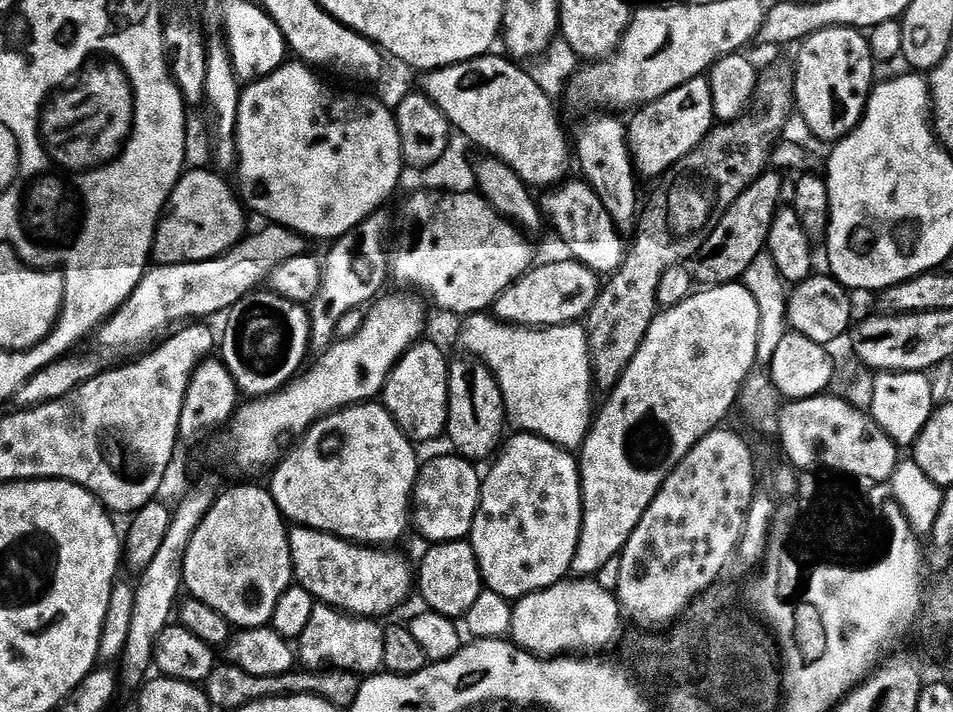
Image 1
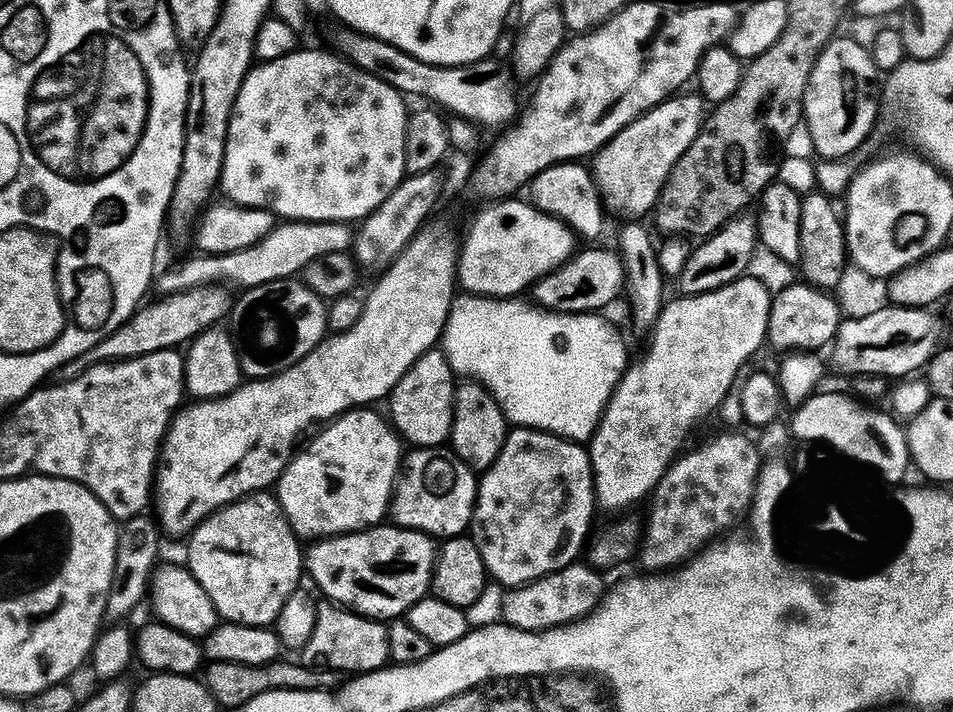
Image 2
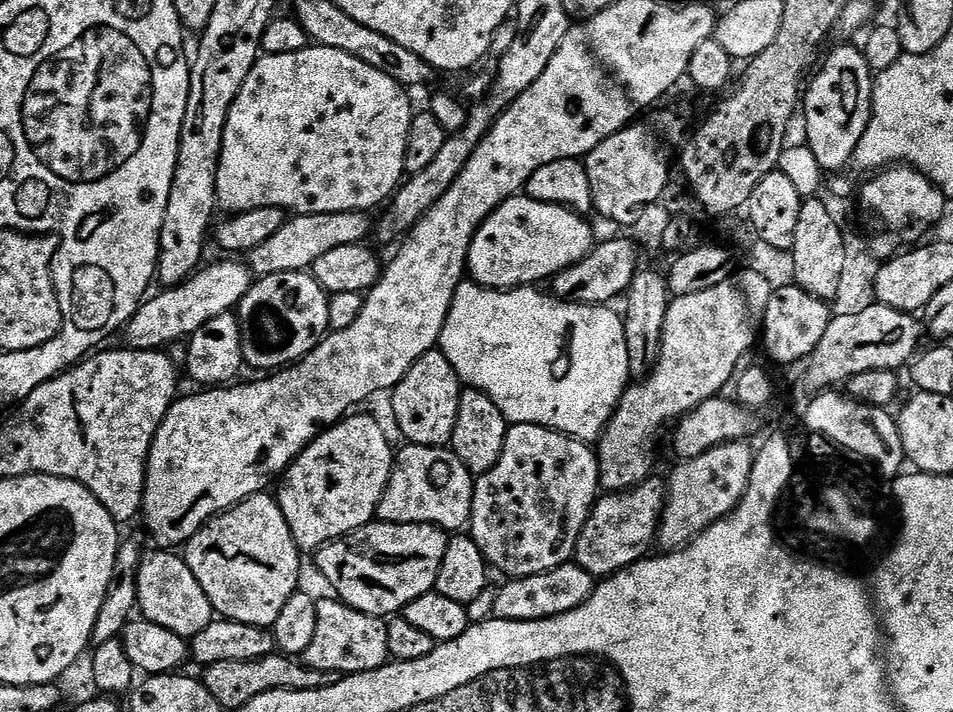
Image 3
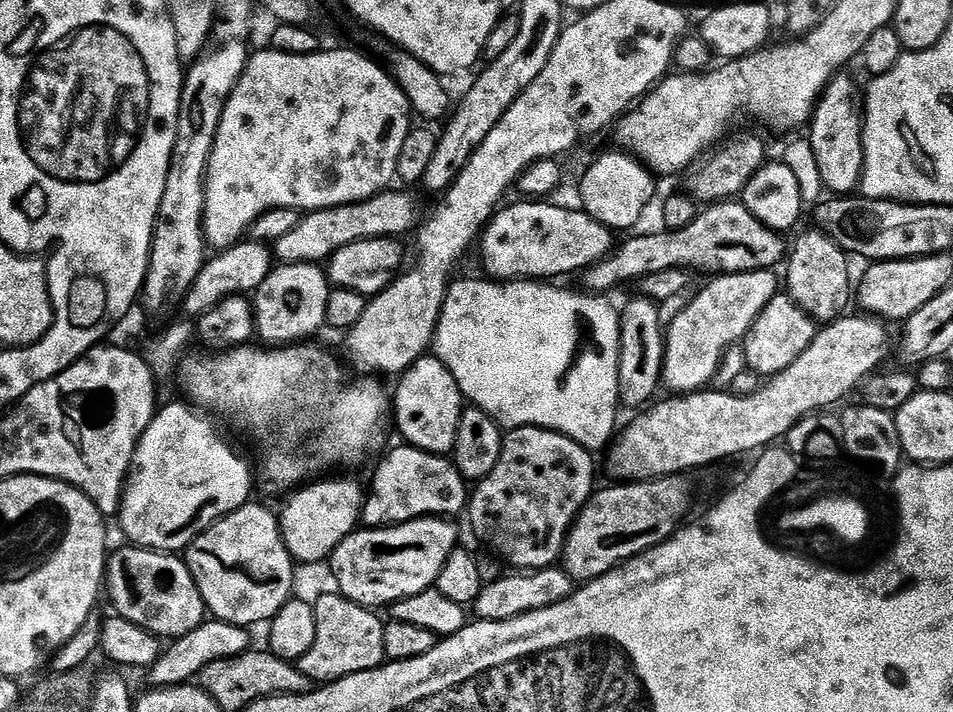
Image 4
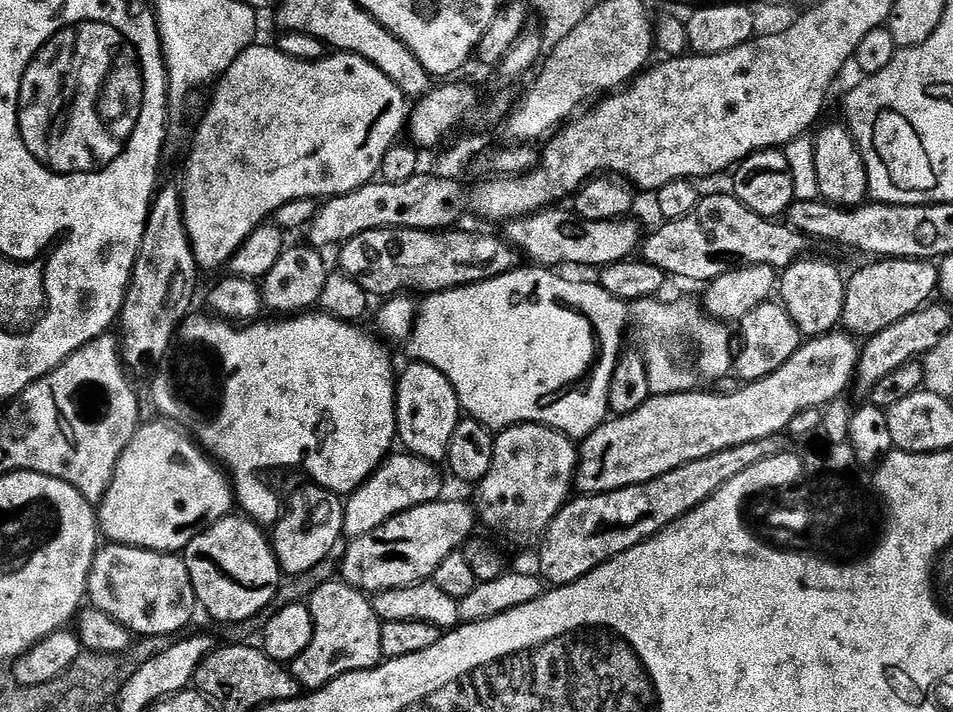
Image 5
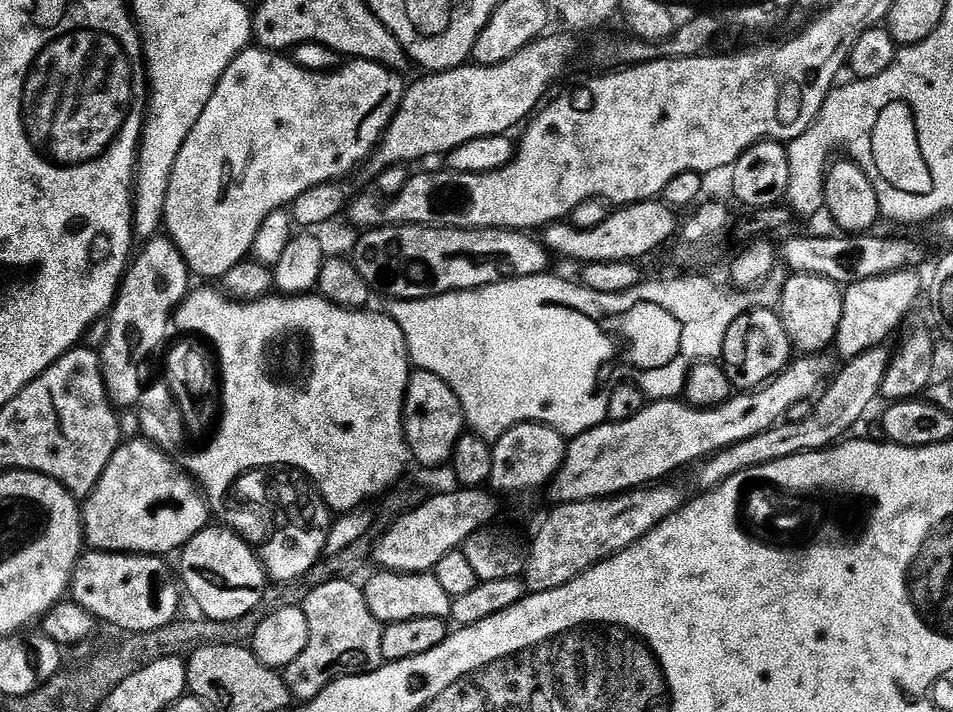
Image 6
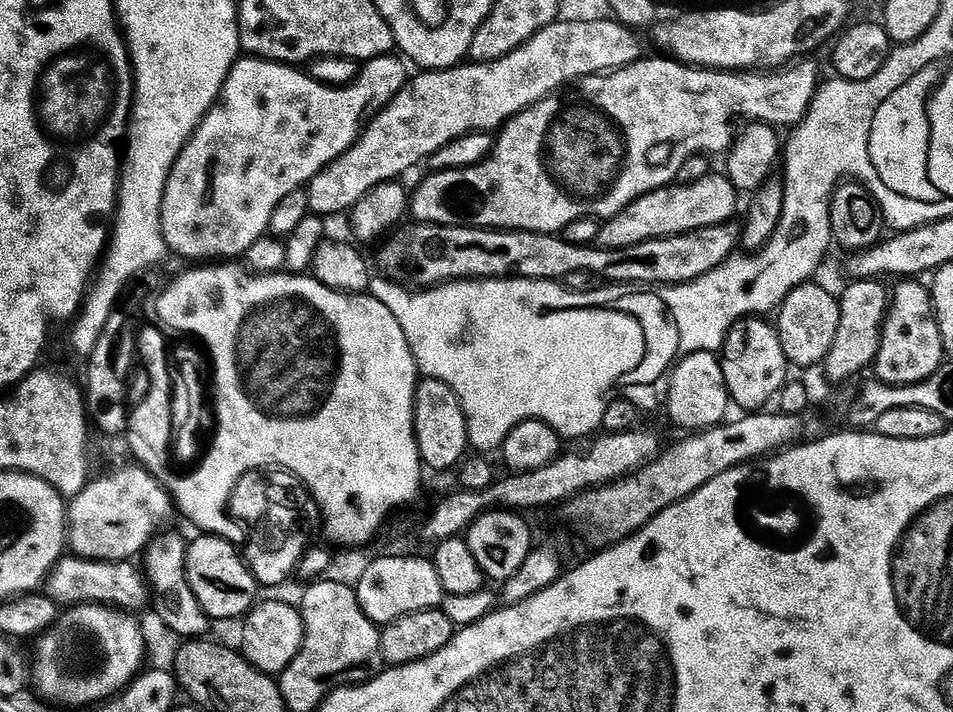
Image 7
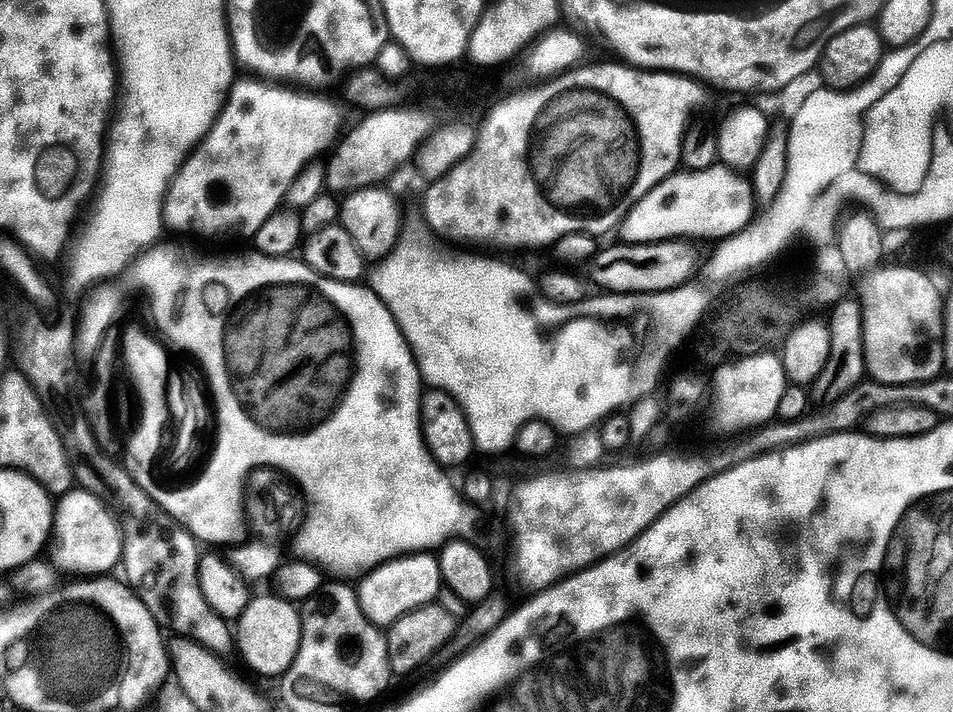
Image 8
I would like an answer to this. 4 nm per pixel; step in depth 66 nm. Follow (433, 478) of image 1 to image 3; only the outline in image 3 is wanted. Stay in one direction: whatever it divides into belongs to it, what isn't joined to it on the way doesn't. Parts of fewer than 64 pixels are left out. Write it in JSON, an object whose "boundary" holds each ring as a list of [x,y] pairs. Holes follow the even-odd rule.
{"boundary":[[[409,443],[403,447],[393,457],[391,476],[376,511],[377,519],[381,523],[435,524],[446,532],[463,531],[472,518],[475,484],[472,472],[449,447]]]}

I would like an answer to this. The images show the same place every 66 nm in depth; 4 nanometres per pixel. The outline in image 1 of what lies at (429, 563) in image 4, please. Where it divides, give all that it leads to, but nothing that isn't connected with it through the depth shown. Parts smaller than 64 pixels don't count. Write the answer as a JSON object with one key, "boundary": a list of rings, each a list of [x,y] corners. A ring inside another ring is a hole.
{"boundary":[[[299,526],[293,527],[288,534],[288,541],[290,542],[290,550],[292,551],[292,571],[294,573],[294,580],[299,587],[305,588],[317,601],[323,602],[329,606],[335,606],[342,612],[347,612],[354,616],[362,616],[365,618],[381,618],[387,612],[392,612],[404,599],[408,596],[408,591],[413,591],[414,588],[414,568],[408,565],[408,560],[400,552],[392,552],[396,550],[389,550],[384,546],[369,546],[366,544],[357,544],[350,540],[344,540],[340,536],[331,536],[328,532],[320,532],[316,528],[301,528]]]}

